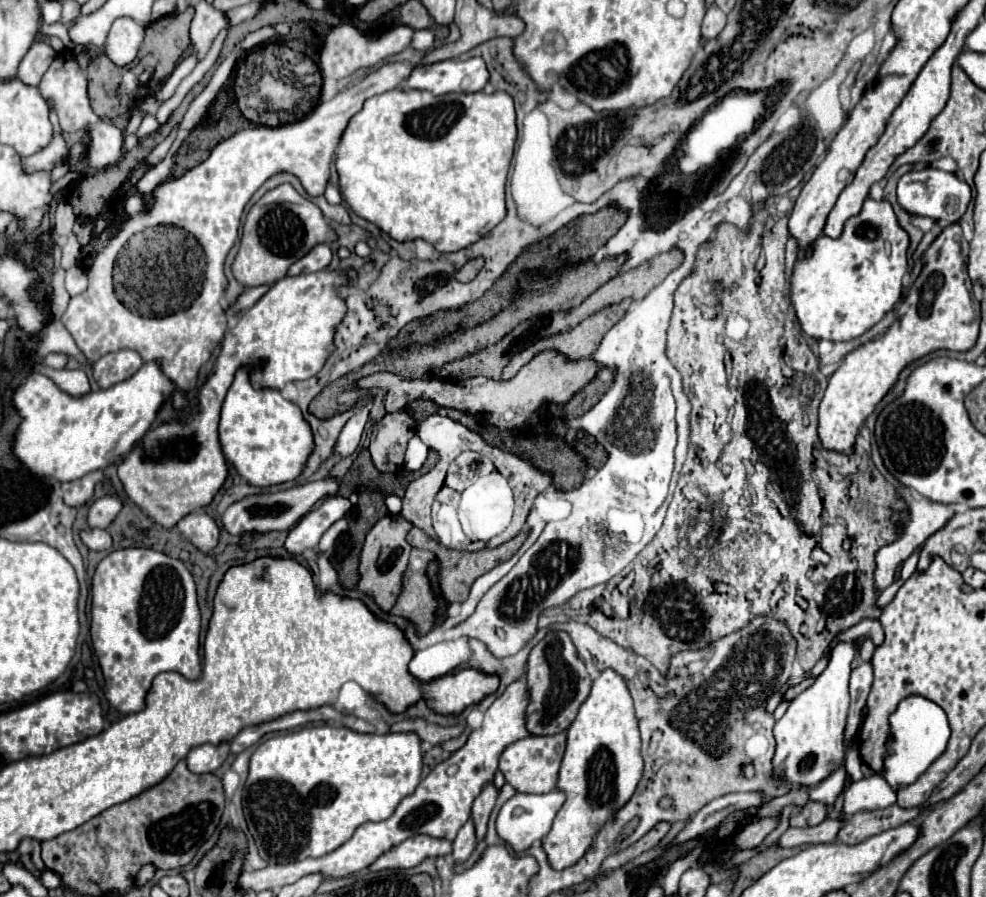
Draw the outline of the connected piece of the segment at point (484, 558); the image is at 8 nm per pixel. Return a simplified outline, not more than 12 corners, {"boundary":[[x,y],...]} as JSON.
{"boundary":[[412,527],[408,543],[440,563],[448,603],[466,601],[472,583],[510,559],[526,531],[494,549],[466,553],[442,547]]}

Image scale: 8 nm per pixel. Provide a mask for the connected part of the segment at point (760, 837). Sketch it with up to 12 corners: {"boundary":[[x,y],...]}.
{"boundary":[[780,817],[746,823],[732,839],[736,849],[758,847]]}

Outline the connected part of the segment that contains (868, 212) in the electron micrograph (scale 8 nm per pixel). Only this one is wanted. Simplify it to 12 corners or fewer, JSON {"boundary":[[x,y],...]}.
{"boundary":[[866,199],[798,255],[790,301],[812,339],[850,341],[900,299],[908,233]]}

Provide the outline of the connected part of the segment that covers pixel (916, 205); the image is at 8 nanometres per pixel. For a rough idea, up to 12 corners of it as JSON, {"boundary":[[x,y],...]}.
{"boundary":[[934,167],[898,181],[910,215],[958,221],[970,187]]}

